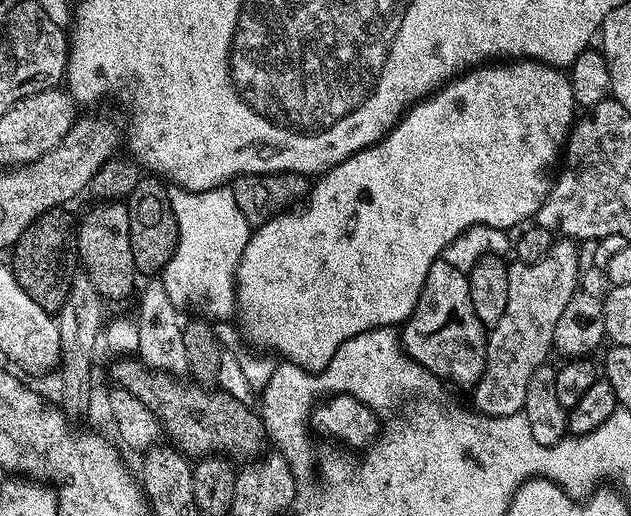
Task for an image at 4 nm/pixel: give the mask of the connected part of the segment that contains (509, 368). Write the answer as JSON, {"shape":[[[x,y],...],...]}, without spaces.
{"shape":[[[569,237],[559,238],[550,247],[550,252],[535,263],[511,262],[508,266],[508,306],[504,309],[504,317],[495,327],[489,328],[486,340],[486,368],[480,381],[474,384],[473,406],[492,419],[509,419],[519,414],[524,405],[524,397],[528,397],[528,381],[532,381],[532,373],[540,369],[552,355],[556,321],[560,321],[560,313],[564,313],[568,301],[572,301],[578,283],[578,247],[579,244]]]}

